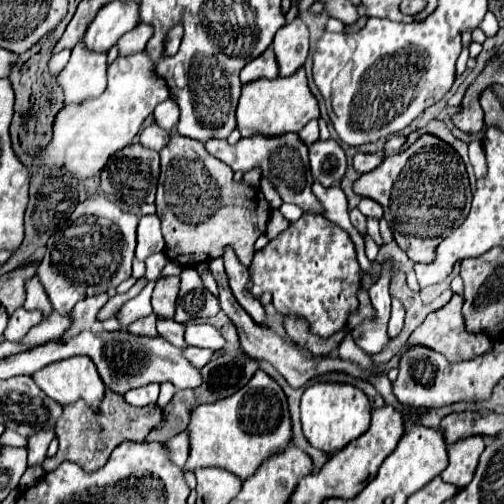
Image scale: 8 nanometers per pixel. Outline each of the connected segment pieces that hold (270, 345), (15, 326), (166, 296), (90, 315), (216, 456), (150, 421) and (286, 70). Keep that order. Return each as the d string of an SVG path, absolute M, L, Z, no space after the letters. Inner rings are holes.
M221 258L211 260L211 262L209 262L209 270L211 270L211 274L213 274L213 278L215 278L217 286L219 286L219 303L221 310L231 318L231 322L233 322L235 328L237 328L241 350L243 350L247 356L255 358L255 360L267 360L275 370L279 370L279 374L287 380L289 386L301 388L301 386L305 386L311 378L317 378L317 376L329 374L329 372L345 372L345 374L351 374L353 378L367 380L367 372L365 372L359 364L355 364L355 362L351 362L351 360L341 360L341 358L337 358L337 356L335 356L335 358L333 358L333 356L311 356L311 358L307 358L305 352L301 352L299 348L293 348L293 346L287 344L283 338L275 336L275 332L273 332L271 328L259 328L259 326L251 320L251 316L247 316L247 312L243 312L243 308L239 306L235 296L233 296L229 284L227 284L227 274L225 274L225 268L223 268L223 260L221 260Z
M17 308L17 312L13 312L13 316L9 318L9 326L3 332L5 340L19 340L23 338L29 328L33 328L35 324L39 324L39 320L43 320L41 310L25 310L25 308Z
M177 276L157 280L153 296L151 296L151 306L153 306L153 312L157 318L169 320L175 316L177 292L179 292L179 278Z
M103 292L103 294L91 296L91 298L83 298L81 302L77 302L75 308L73 308L73 312L71 312L75 324L69 328L69 332L65 332L63 340L69 340L79 330L89 330L91 324L97 320L97 312L105 306L107 300L109 300L109 296Z
M263 370L255 372L253 380L247 382L239 392L235 392L233 396L213 402L213 404L201 404L197 408L191 410L191 418L189 418L189 426L187 426L187 434L189 434L189 460L185 464L185 470L197 470L197 468L223 468L233 472L235 476L239 476L241 480L245 480L247 476L251 476L257 466L271 454L279 452L281 448L285 448L291 440L291 420L289 420L289 410L287 410L287 398L281 390L281 386L269 378Z
M105 390L105 396L99 404L99 410L95 410L85 404L83 400L77 400L73 404L63 406L63 414L57 420L57 440L59 440L59 450L53 458L47 458L43 462L43 470L51 472L55 470L63 460L79 464L83 470L93 472L95 468L101 468L107 462L107 456L125 440L137 440L141 442L149 430L153 430L159 420L161 420L161 410L155 404L149 404L147 408L131 408L123 400L121 394L115 394L111 390Z
M295 18L287 26L283 26L273 40L279 76L291 76L293 72L297 72L307 60L307 50L309 50L307 26L299 18Z

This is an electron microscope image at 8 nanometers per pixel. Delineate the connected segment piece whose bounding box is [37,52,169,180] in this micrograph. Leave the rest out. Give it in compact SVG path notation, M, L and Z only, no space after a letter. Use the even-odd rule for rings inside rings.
M145 52L119 56L109 66L107 76L109 84L101 96L83 100L79 104L69 104L57 114L53 140L37 154L45 162L45 168L63 168L67 172L75 172L79 180L97 174L117 150L133 142L153 108L169 98L167 84L157 76L155 62Z

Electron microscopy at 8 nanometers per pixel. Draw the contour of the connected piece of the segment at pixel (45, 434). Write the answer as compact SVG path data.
M41 430L41 432L27 438L27 442L29 442L29 464L31 466L41 464L45 460L47 446L53 438L55 438L55 430Z

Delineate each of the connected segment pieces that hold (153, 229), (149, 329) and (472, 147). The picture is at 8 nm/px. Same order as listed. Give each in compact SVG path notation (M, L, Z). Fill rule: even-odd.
M141 216L137 226L135 258L145 260L147 256L163 250L161 222L157 216Z
M151 314L151 316L145 316L145 318L139 318L139 320L135 320L133 324L129 324L129 332L131 334L137 334L137 336L157 336L157 330L155 330L155 316Z
M475 138L471 144L469 144L469 160L471 160L471 166L473 166L473 172L475 176L483 176L485 174L485 152L483 152L483 144L479 138Z

